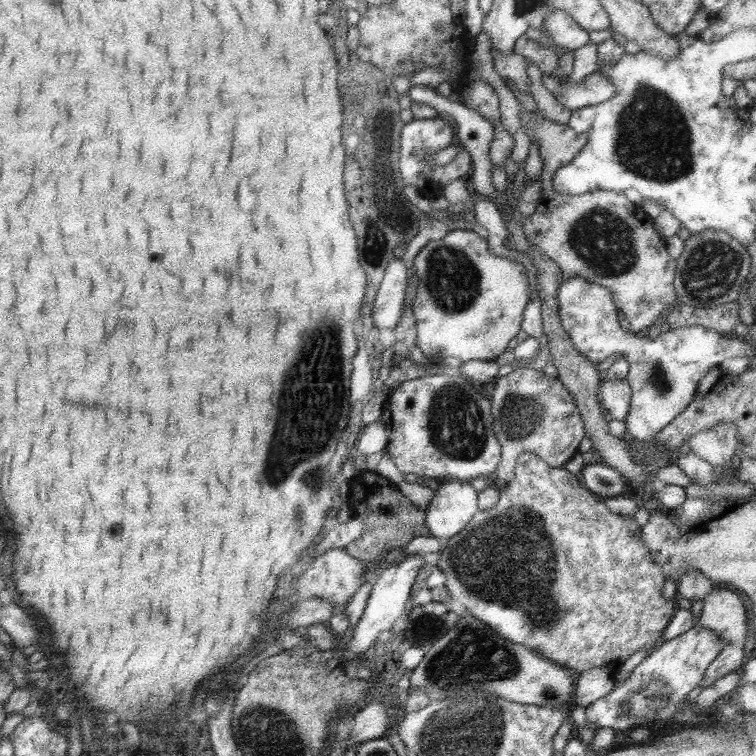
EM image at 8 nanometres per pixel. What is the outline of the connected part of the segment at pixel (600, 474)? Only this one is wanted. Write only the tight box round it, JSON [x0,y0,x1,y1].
[581,464,626,498]

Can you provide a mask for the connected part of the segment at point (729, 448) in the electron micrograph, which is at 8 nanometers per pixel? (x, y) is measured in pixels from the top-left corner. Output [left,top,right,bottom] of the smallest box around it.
[688,422,737,469]

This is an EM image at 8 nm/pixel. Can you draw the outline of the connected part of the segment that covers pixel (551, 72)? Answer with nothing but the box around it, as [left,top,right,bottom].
[512,34,558,77]

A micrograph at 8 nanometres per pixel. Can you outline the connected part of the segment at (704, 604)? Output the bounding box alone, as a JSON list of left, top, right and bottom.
[696,587,747,644]

